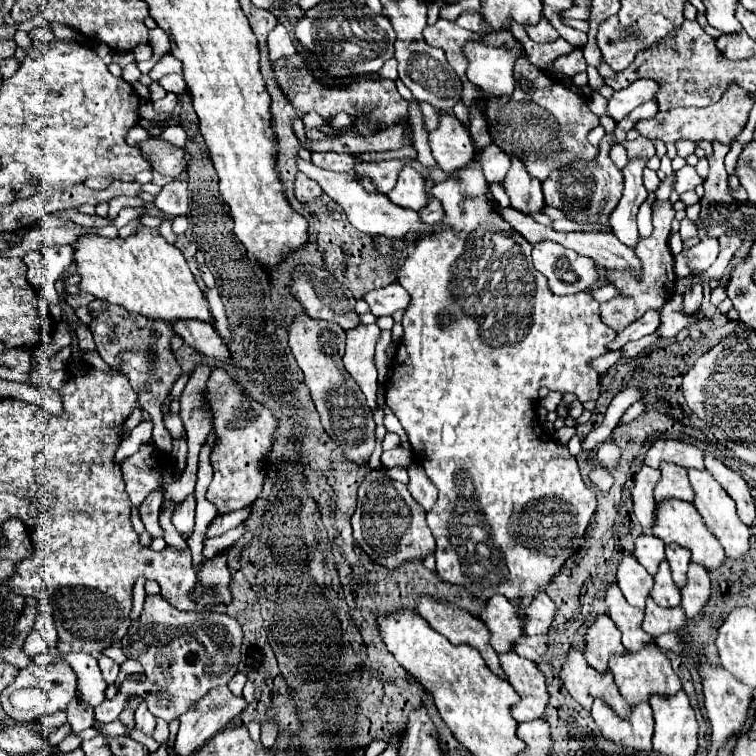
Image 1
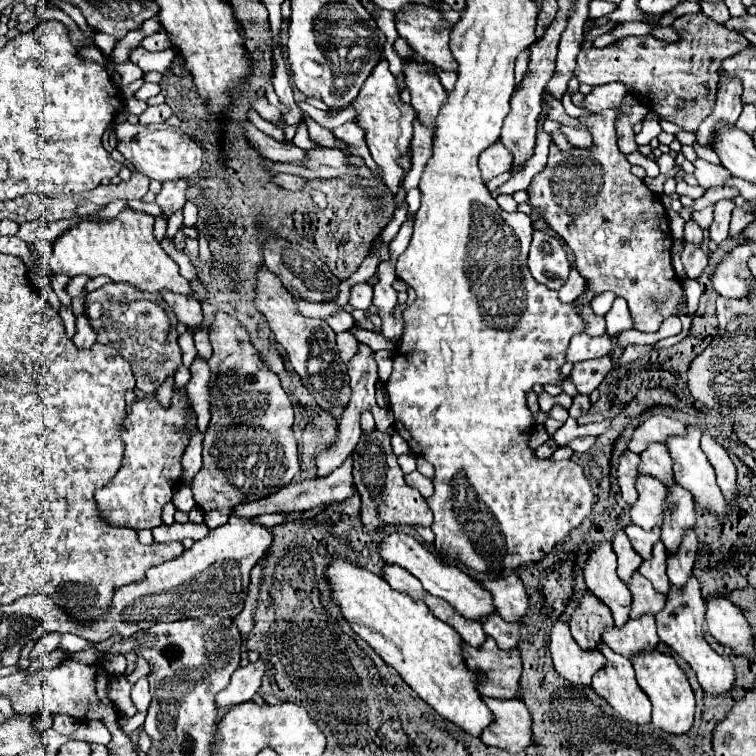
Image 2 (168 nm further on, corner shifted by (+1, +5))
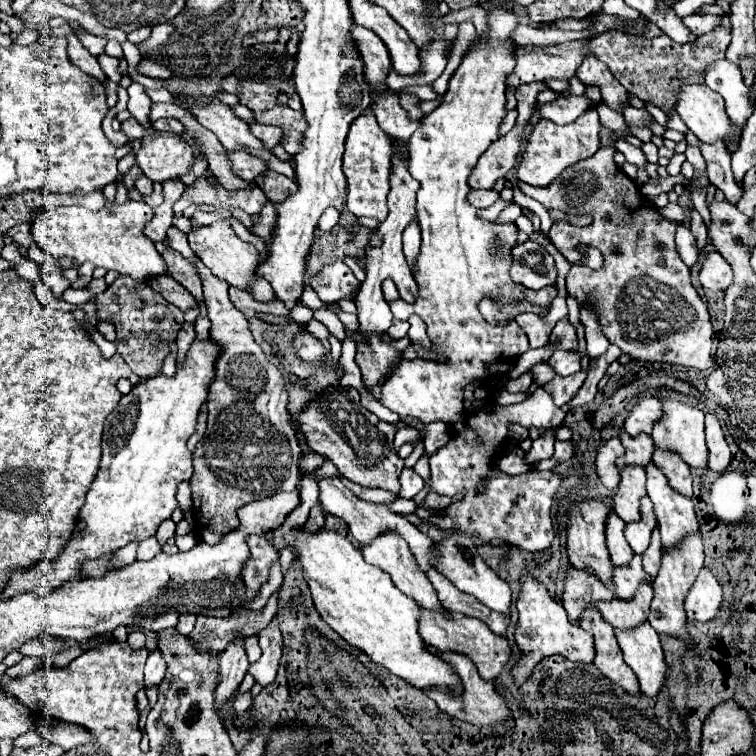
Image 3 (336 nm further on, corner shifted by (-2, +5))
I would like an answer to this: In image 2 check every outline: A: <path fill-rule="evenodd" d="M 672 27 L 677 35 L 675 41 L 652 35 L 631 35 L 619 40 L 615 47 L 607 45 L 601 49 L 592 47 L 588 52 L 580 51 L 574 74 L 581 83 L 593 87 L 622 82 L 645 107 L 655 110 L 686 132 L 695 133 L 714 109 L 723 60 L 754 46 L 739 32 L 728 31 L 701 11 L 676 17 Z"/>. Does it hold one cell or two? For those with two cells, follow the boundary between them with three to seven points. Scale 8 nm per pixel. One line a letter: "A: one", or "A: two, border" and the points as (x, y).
A: one

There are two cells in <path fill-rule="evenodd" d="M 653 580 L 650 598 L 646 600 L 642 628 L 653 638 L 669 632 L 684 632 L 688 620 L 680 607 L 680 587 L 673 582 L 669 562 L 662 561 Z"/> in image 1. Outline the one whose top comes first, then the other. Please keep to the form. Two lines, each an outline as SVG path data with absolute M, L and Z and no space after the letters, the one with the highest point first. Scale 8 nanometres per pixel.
M662 561L655 576L650 598L661 608L673 608L681 606L680 587L675 585L672 579L672 571L669 562Z
M653 598L646 600L642 628L649 636L656 638L669 632L684 632L687 622L682 607L661 608Z

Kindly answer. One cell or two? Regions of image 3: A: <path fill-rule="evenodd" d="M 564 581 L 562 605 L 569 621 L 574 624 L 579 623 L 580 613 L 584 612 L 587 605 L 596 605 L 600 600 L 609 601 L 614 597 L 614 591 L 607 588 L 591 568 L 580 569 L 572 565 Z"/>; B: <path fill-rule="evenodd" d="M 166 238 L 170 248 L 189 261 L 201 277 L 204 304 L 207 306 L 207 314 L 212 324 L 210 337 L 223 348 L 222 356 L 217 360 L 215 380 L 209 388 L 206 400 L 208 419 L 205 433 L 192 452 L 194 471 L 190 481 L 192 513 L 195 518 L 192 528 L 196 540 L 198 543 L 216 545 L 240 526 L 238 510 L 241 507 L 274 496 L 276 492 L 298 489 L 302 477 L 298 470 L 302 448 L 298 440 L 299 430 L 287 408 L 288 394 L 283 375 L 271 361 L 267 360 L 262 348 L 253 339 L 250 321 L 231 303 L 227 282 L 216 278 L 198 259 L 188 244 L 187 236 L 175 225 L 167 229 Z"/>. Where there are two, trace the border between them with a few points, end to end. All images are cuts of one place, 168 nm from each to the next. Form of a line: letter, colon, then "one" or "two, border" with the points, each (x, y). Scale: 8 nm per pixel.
A: one
B: one

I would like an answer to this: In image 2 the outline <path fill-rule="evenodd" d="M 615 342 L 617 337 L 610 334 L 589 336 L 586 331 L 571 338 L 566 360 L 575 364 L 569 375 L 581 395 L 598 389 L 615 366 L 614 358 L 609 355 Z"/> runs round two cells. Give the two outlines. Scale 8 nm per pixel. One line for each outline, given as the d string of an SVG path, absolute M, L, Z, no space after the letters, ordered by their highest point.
M584 331L573 336L567 348L566 360L575 365L584 360L591 360L609 355L612 347L617 342L617 337L605 333L603 336L589 336Z
M607 355L578 362L569 375L573 380L573 385L576 385L577 392L581 395L589 395L596 388L598 389L614 366L614 358Z

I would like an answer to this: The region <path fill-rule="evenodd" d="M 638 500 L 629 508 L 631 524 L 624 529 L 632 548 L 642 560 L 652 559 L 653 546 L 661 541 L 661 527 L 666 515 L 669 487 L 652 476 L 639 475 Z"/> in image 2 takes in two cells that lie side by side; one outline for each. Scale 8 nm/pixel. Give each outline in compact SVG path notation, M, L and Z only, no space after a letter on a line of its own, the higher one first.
M639 475L636 489L638 500L629 508L631 522L646 531L662 527L670 495L669 487L652 476Z
M631 523L623 532L628 536L632 548L643 561L652 559L653 546L656 542L661 541L661 527L654 527L653 530L646 531Z

